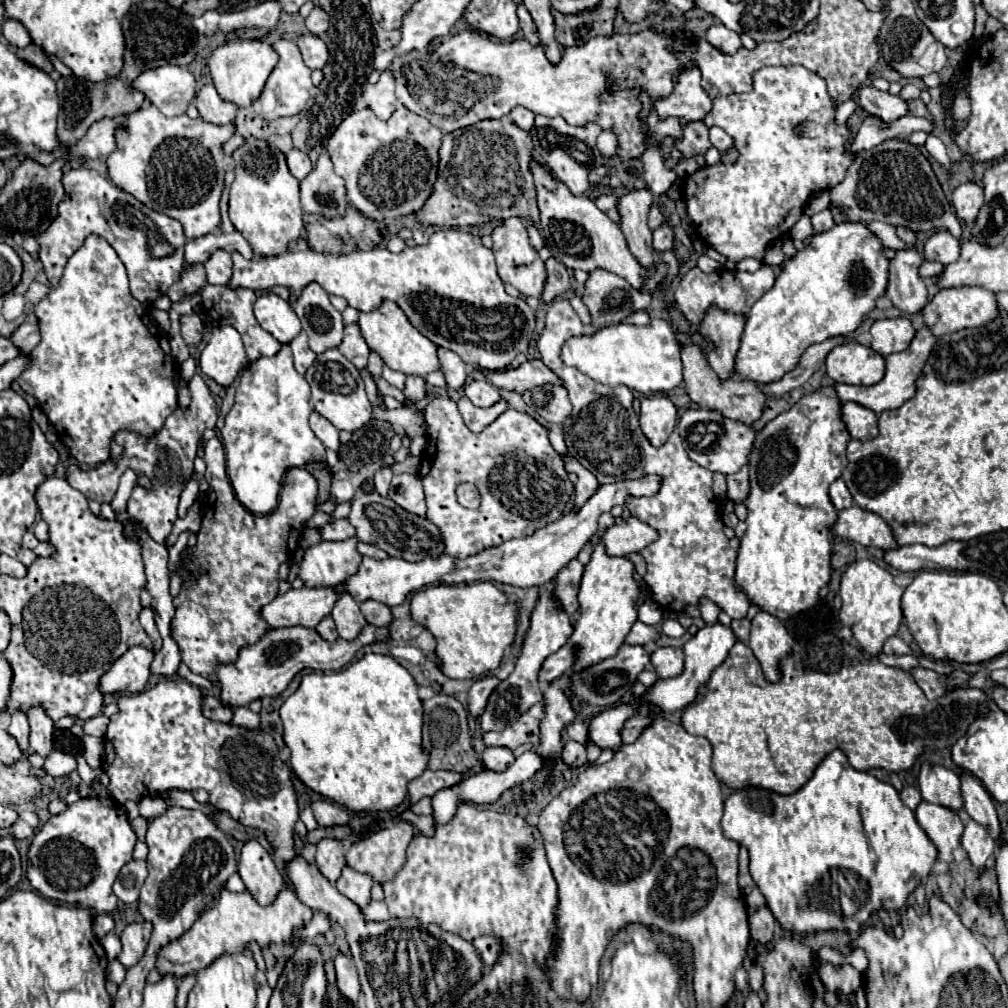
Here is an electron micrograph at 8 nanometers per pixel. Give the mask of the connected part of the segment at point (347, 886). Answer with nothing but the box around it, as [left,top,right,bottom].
[336,867,374,907]

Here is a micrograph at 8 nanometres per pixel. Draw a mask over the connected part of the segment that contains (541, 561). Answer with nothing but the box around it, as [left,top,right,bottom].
[336,475,662,605]

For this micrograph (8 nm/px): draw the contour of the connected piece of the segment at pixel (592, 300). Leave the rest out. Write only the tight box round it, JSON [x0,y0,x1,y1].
[584,262,667,327]

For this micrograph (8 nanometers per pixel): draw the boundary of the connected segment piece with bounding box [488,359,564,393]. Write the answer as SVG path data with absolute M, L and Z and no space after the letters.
M542 359L526 361L518 369L508 367L504 371L490 371L488 379L490 379L492 385L508 389L508 391L516 391L516 393L524 393L532 387L546 385L546 383L564 385L562 379L542 363Z

